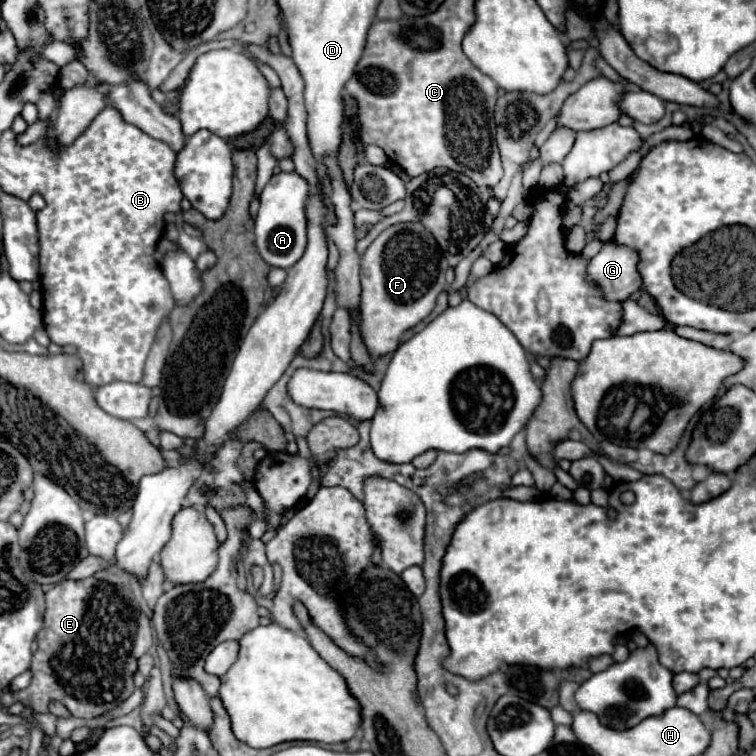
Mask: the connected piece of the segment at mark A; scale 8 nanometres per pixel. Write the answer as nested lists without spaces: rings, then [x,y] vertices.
[[[281,171],[269,179],[259,201],[261,201],[261,205],[259,205],[259,213],[255,219],[257,249],[269,265],[289,269],[303,257],[305,247],[307,247],[305,207],[309,201],[309,183],[303,177],[299,177],[299,173],[295,173],[295,171],[291,171],[291,173]]]

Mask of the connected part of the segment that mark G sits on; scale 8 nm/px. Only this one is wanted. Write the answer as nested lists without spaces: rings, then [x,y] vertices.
[[[609,241],[589,261],[585,279],[587,283],[595,285],[607,301],[623,303],[641,287],[637,261],[639,259],[635,251]]]

